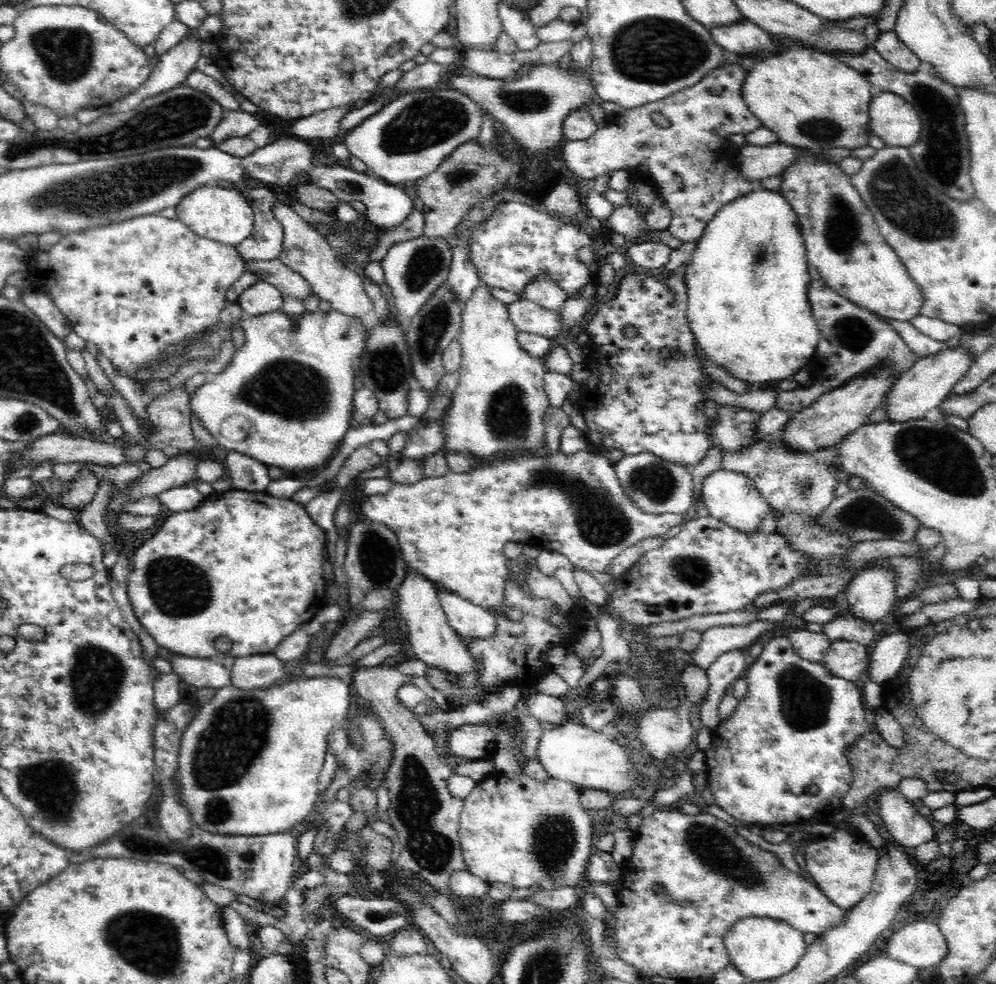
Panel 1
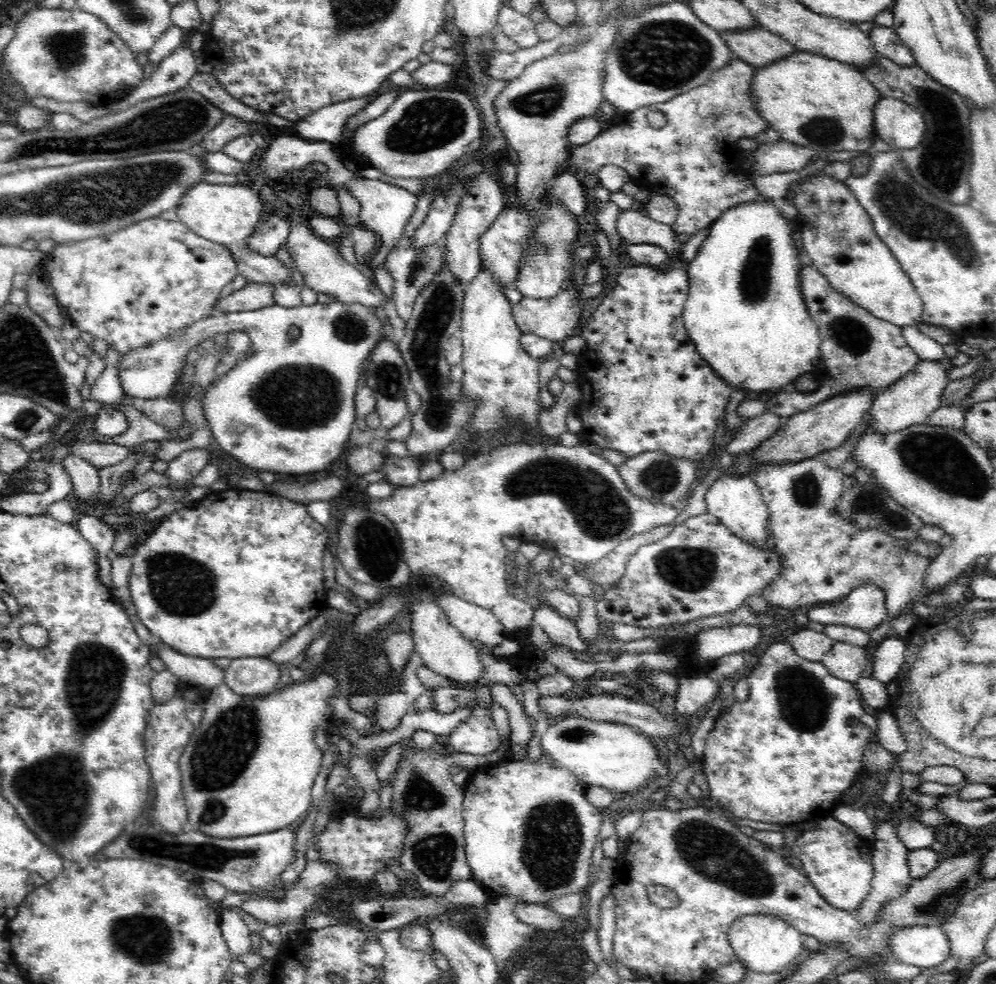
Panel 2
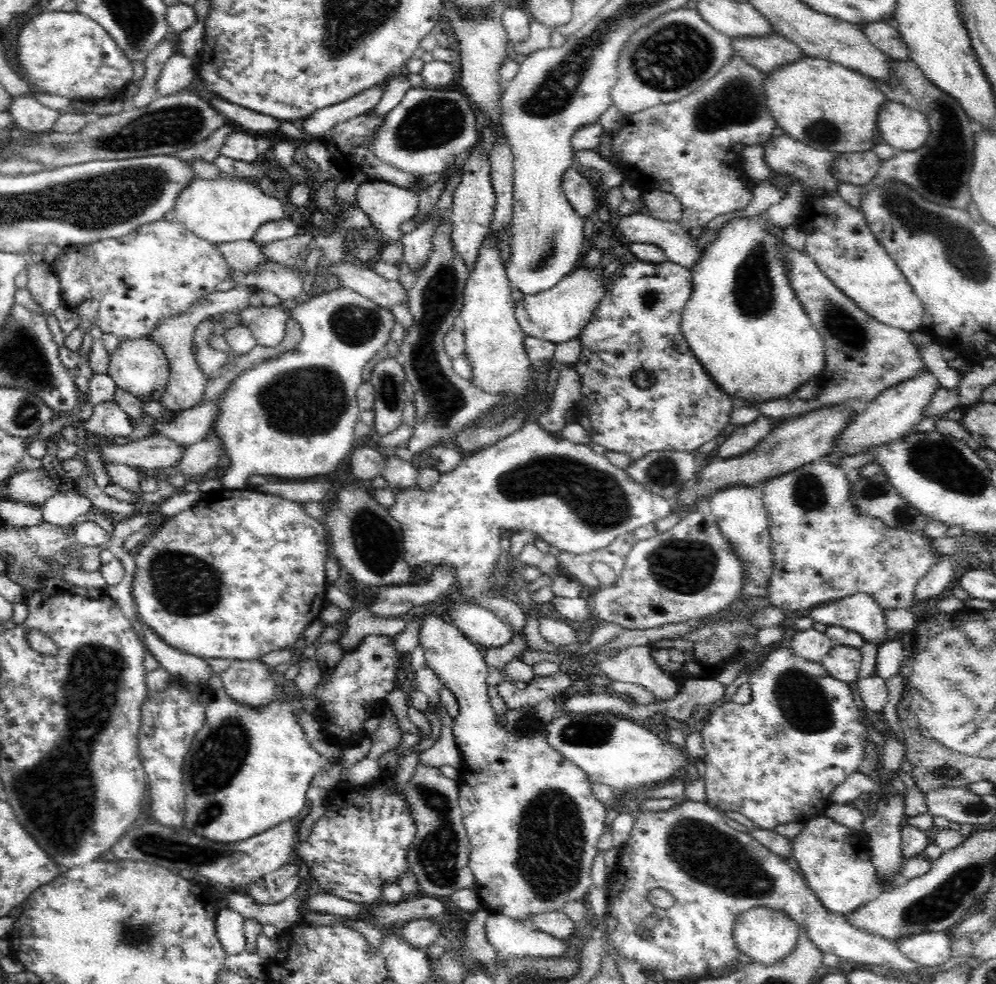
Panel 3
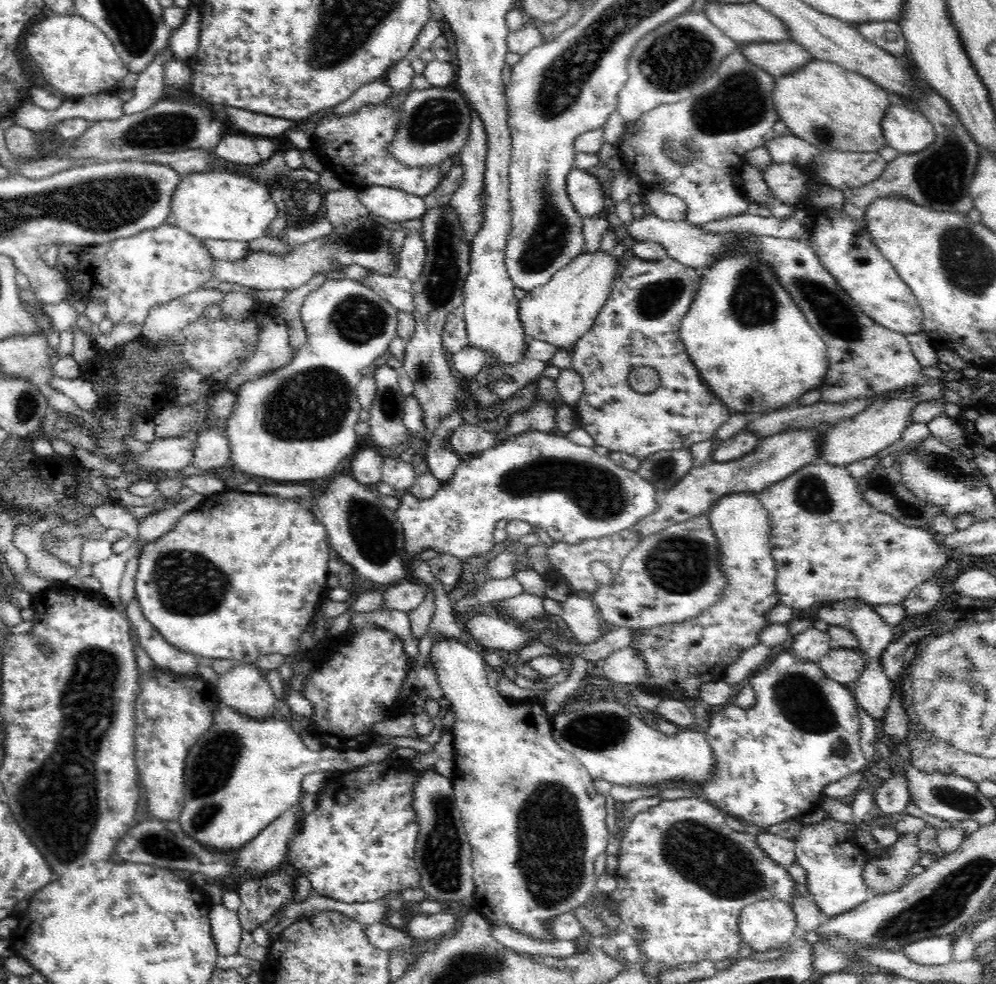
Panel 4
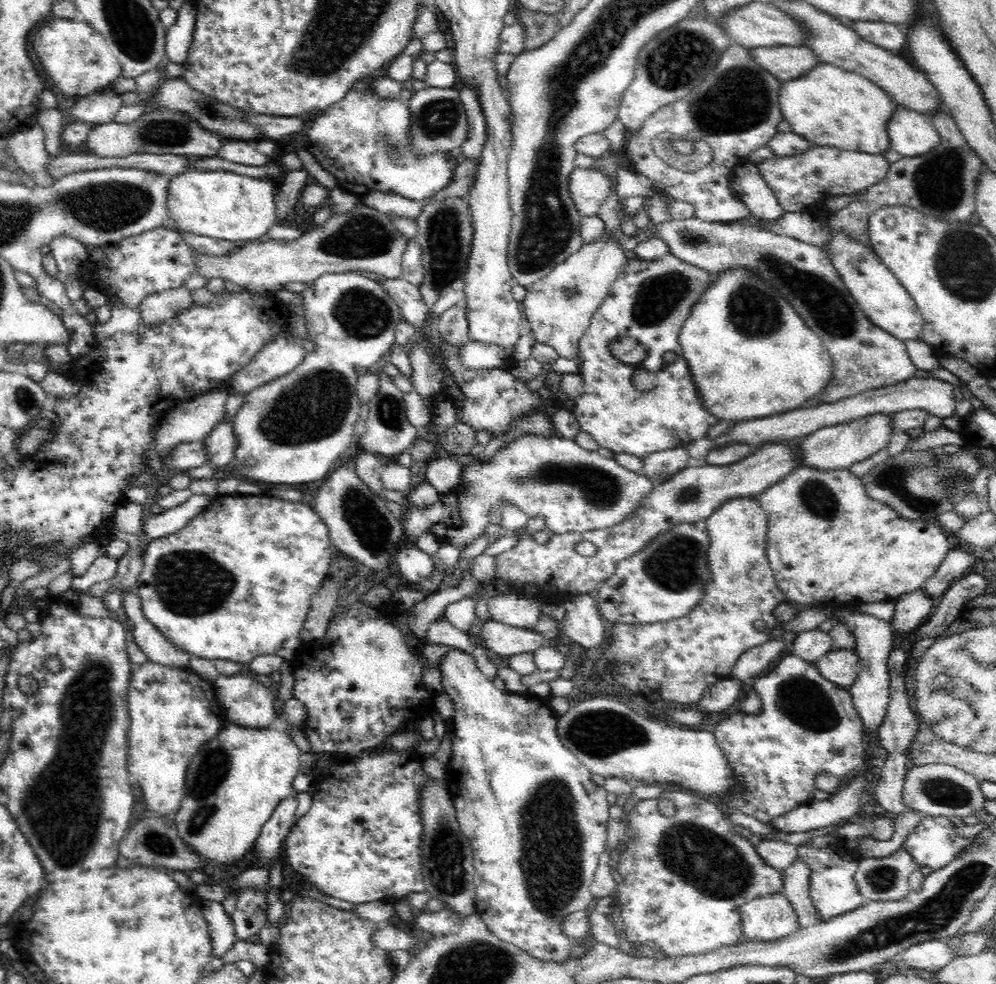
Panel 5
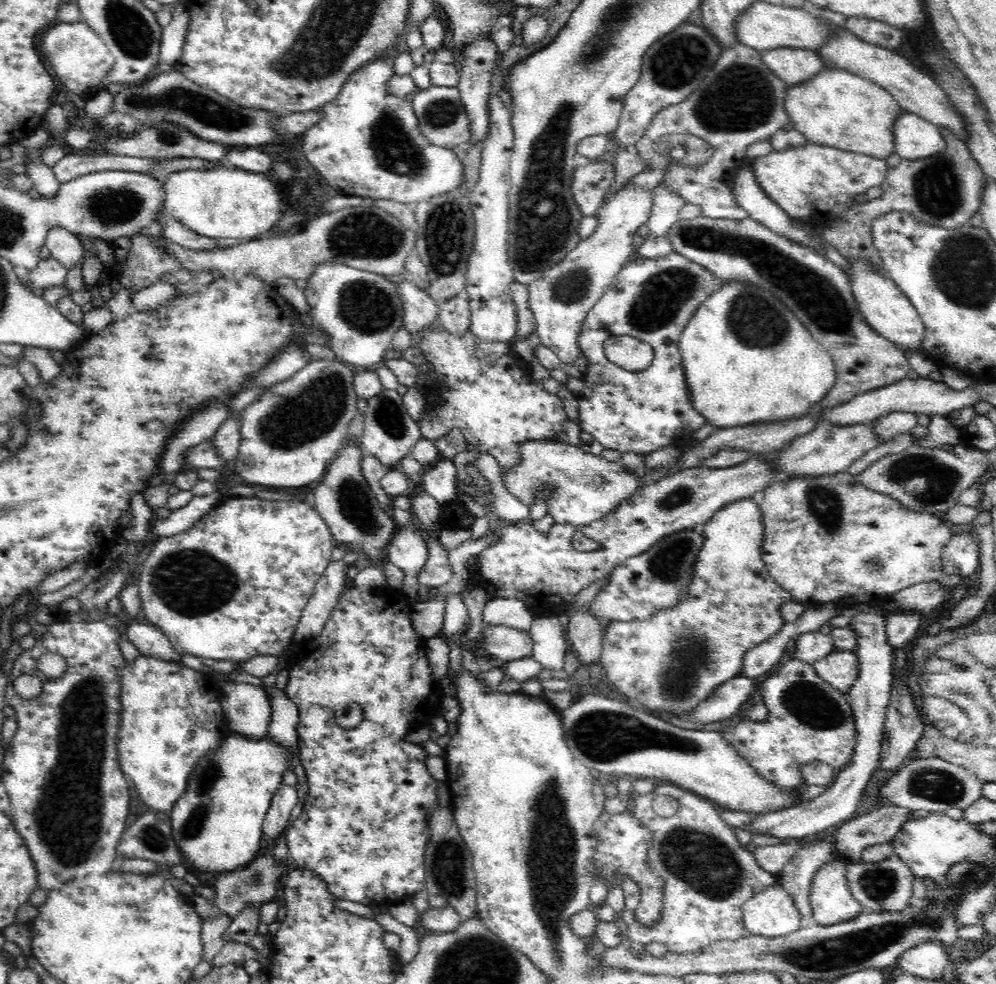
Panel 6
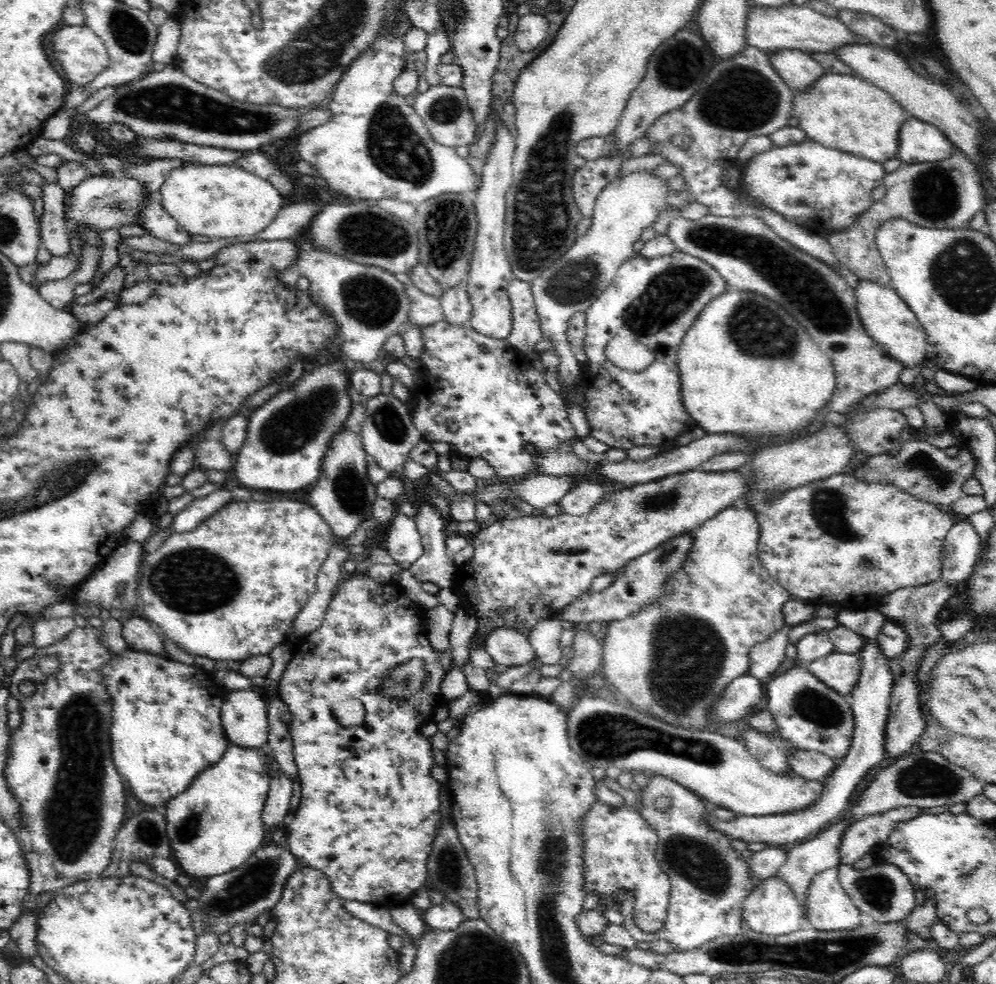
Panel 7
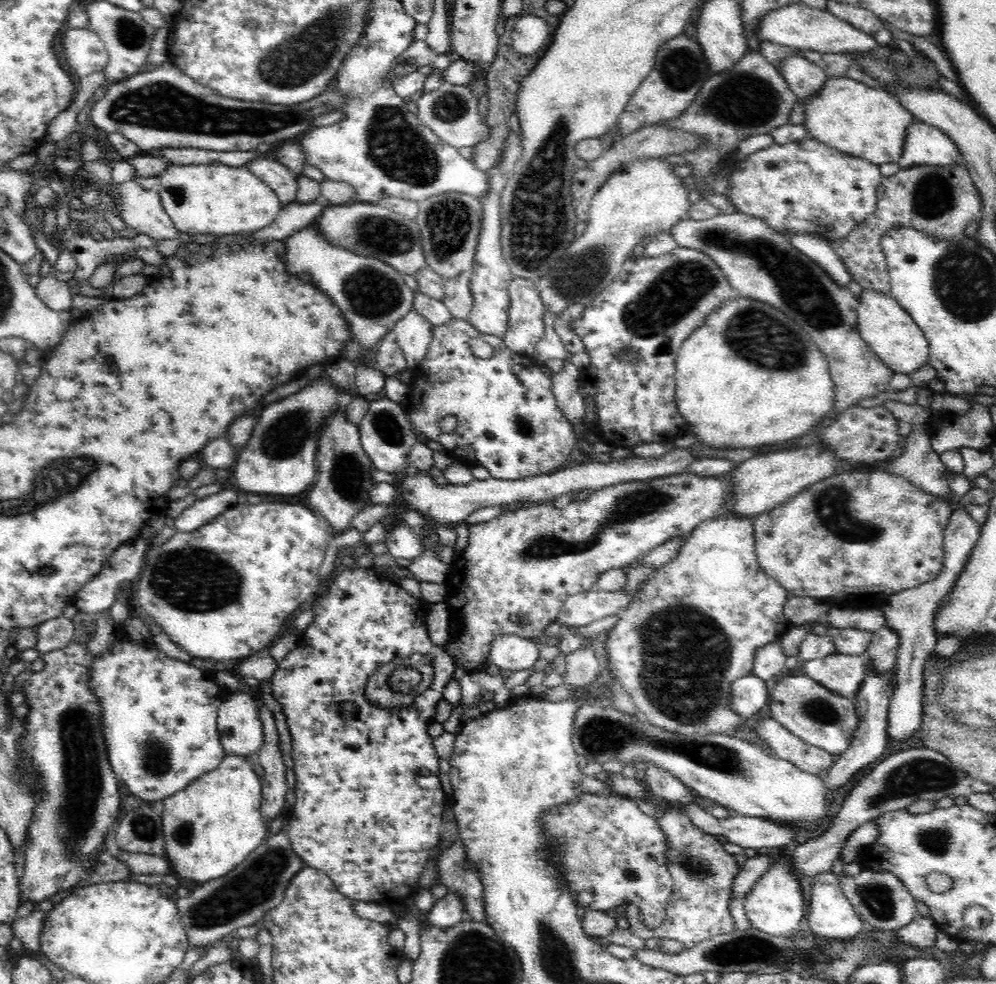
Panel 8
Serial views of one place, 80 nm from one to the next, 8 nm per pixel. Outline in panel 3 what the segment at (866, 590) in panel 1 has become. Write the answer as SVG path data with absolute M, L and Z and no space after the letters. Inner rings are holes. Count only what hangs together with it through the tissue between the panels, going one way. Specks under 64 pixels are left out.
M859 592L852 596L822 604L812 608L809 616L815 622L829 626L842 626L858 632L864 642L873 642L880 646L887 640L884 609L876 602L874 595Z

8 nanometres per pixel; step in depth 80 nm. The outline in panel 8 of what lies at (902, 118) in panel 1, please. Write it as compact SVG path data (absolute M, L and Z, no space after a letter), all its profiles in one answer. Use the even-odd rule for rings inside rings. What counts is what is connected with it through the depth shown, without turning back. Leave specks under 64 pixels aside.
M920 120L908 126L903 153L898 162L901 167L939 167L941 170L947 170L962 162L963 156L956 143L942 130Z

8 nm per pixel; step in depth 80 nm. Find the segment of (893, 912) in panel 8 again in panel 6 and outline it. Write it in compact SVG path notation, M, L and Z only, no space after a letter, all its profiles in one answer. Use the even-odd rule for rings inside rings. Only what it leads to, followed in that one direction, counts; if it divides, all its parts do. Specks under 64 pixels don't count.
M892 853L880 862L864 862L848 864L848 889L863 911L870 912L904 912L906 906L913 900L914 873L908 868L908 863L900 860L900 856Z

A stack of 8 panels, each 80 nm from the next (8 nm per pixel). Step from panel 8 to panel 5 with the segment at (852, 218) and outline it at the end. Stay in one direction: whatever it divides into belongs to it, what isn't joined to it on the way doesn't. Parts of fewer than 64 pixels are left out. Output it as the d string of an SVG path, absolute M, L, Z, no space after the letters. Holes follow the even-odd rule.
M812 146L802 154L792 154L792 156L775 156L762 160L758 165L758 171L762 174L764 181L768 183L768 187L772 189L774 195L778 199L780 206L786 212L806 212L812 218L816 218L822 226L828 228L828 222L835 213L823 208L826 199L833 198L836 195L856 194L865 188L880 182L888 172L889 164L884 155L865 153L864 151L849 151L828 146Z

